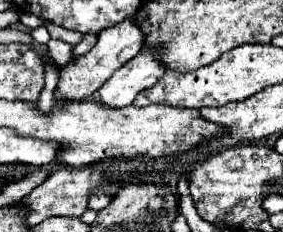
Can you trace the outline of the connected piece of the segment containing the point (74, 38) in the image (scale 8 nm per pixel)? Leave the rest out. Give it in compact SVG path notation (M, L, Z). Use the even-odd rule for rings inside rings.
M45 22L45 28L49 30L51 38L57 38L57 40L69 42L69 44L73 44L73 46L79 44L81 38L83 38L83 34L79 34L79 32L71 32L71 30L65 30L65 28L59 28L59 26L51 24L51 22Z

